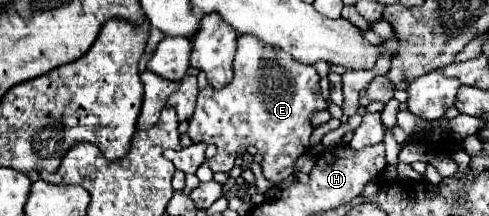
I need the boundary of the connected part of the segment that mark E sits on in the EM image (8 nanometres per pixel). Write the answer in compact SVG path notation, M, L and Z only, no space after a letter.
M248 35L238 37L238 49L236 49L236 57L234 57L234 79L222 89L204 87L198 93L196 111L188 121L190 123L188 135L192 141L214 143L218 147L216 157L210 161L210 169L214 173L230 171L234 167L236 157L244 149L256 147L256 151L264 157L264 161L262 161L264 177L272 183L278 183L278 181L286 179L288 175L292 175L294 161L302 153L306 153L306 149L310 145L310 133L312 133L310 117L318 111L324 111L326 101L314 93L320 77L312 65L302 65L290 57L268 57L266 59L264 51L266 51L266 45L262 45L262 41L258 41L256 37L248 37Z

